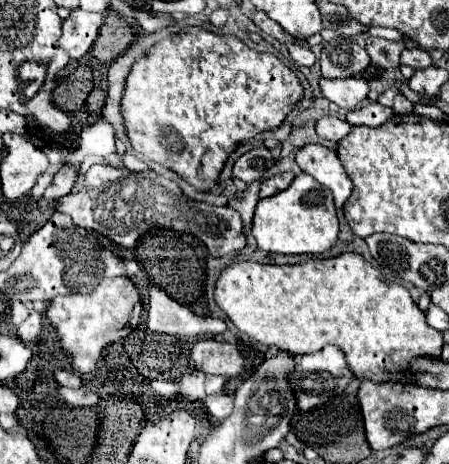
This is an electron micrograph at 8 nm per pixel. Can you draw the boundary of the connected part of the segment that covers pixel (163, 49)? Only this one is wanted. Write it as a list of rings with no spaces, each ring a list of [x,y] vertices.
[[[189,27],[173,37],[165,37],[161,39],[149,53],[147,57],[141,57],[129,77],[127,77],[127,87],[125,87],[125,93],[123,93],[123,117],[125,117],[125,125],[127,125],[127,135],[129,135],[129,141],[133,145],[133,149],[149,159],[153,159],[155,163],[175,171],[181,179],[185,179],[189,185],[193,185],[197,191],[211,191],[213,185],[217,183],[219,179],[219,173],[223,171],[223,165],[225,161],[229,159],[229,155],[235,151],[235,145],[239,145],[241,141],[249,141],[253,139],[257,133],[263,133],[263,131],[271,131],[271,129],[277,129],[285,117],[291,113],[291,109],[295,107],[295,103],[301,99],[303,95],[303,87],[299,83],[299,79],[295,77],[293,71],[289,71],[275,55],[271,53],[257,53],[253,49],[249,49],[245,43],[241,43],[237,37],[233,35],[215,35],[207,29],[201,29],[201,27]]]

